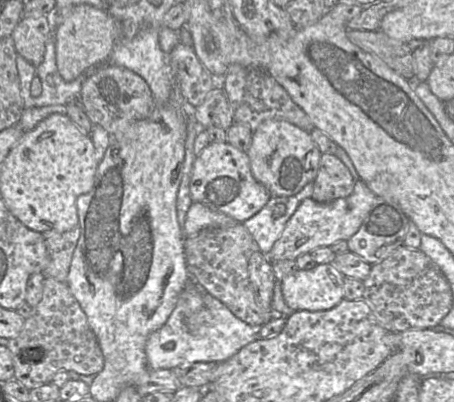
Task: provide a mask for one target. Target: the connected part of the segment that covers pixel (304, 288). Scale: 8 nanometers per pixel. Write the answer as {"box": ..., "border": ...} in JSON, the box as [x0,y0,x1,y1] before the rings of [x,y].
{"box":[280,264,345,311],"border":[[[331,264],[295,270],[280,282],[287,306],[295,311],[325,311],[344,299],[345,276]]]}

